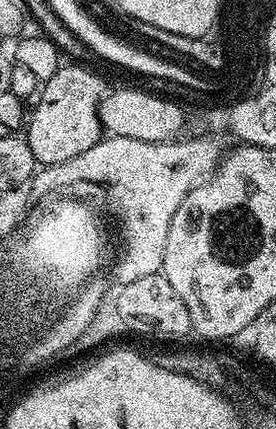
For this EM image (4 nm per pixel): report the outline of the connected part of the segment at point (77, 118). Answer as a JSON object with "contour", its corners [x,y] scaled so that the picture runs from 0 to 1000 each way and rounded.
{"contour":[[[221,152],[207,170],[152,196],[123,233],[127,261],[116,268],[109,261],[94,280],[91,322],[105,347],[120,347],[130,382],[232,380],[359,333],[359,252],[380,224],[380,196],[326,154],[301,154],[315,152]]]}

